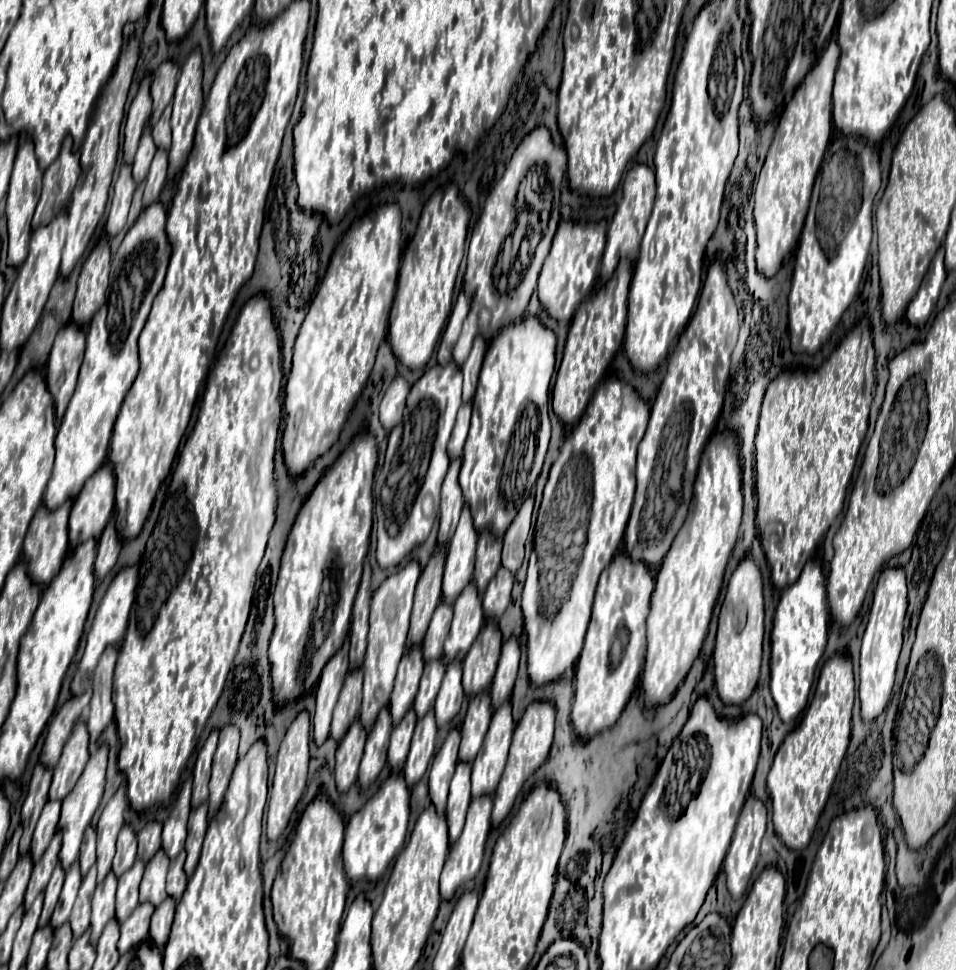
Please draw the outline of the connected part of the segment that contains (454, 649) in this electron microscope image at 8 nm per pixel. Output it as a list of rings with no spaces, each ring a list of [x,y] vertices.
[[[468,583],[454,603],[454,619],[444,643],[444,661],[448,663],[452,661],[452,657],[462,659],[468,653],[482,625],[484,625],[484,611],[480,605],[480,595],[476,591],[476,585]]]

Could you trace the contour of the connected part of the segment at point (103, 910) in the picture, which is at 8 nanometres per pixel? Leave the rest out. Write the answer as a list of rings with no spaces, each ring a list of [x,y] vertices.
[[[110,871],[104,883],[98,883],[92,897],[92,943],[98,941],[104,925],[114,917],[114,893],[116,893],[116,877]]]

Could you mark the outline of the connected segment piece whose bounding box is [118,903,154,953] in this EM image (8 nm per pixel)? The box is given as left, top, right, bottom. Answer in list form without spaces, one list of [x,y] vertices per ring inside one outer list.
[[[140,903],[134,909],[134,913],[120,925],[120,941],[118,941],[120,953],[126,953],[132,945],[138,945],[140,941],[148,939],[148,925],[152,913],[154,913],[152,903]]]

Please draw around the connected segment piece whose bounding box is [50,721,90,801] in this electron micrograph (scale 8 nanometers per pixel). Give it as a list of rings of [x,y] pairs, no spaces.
[[[78,721],[62,749],[62,755],[54,767],[52,785],[50,785],[50,799],[62,801],[76,785],[78,777],[84,771],[88,761],[88,731],[86,723]]]

